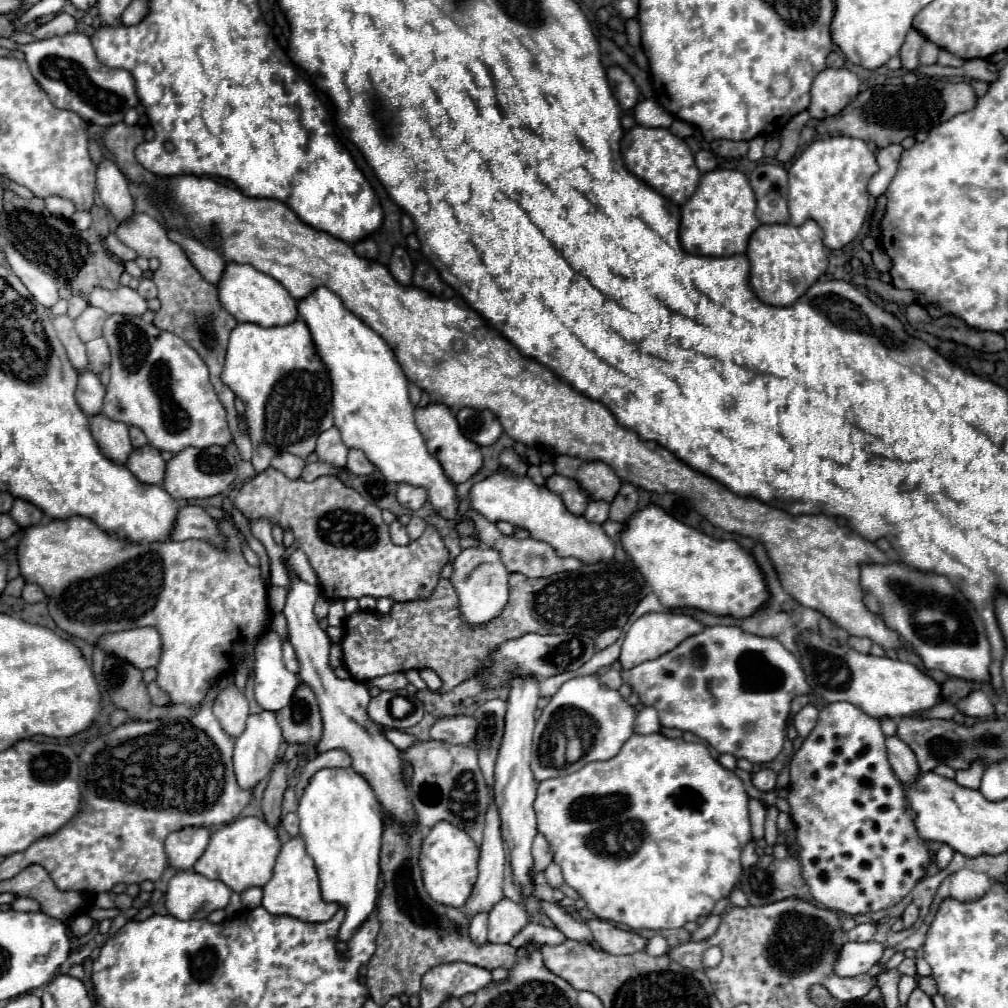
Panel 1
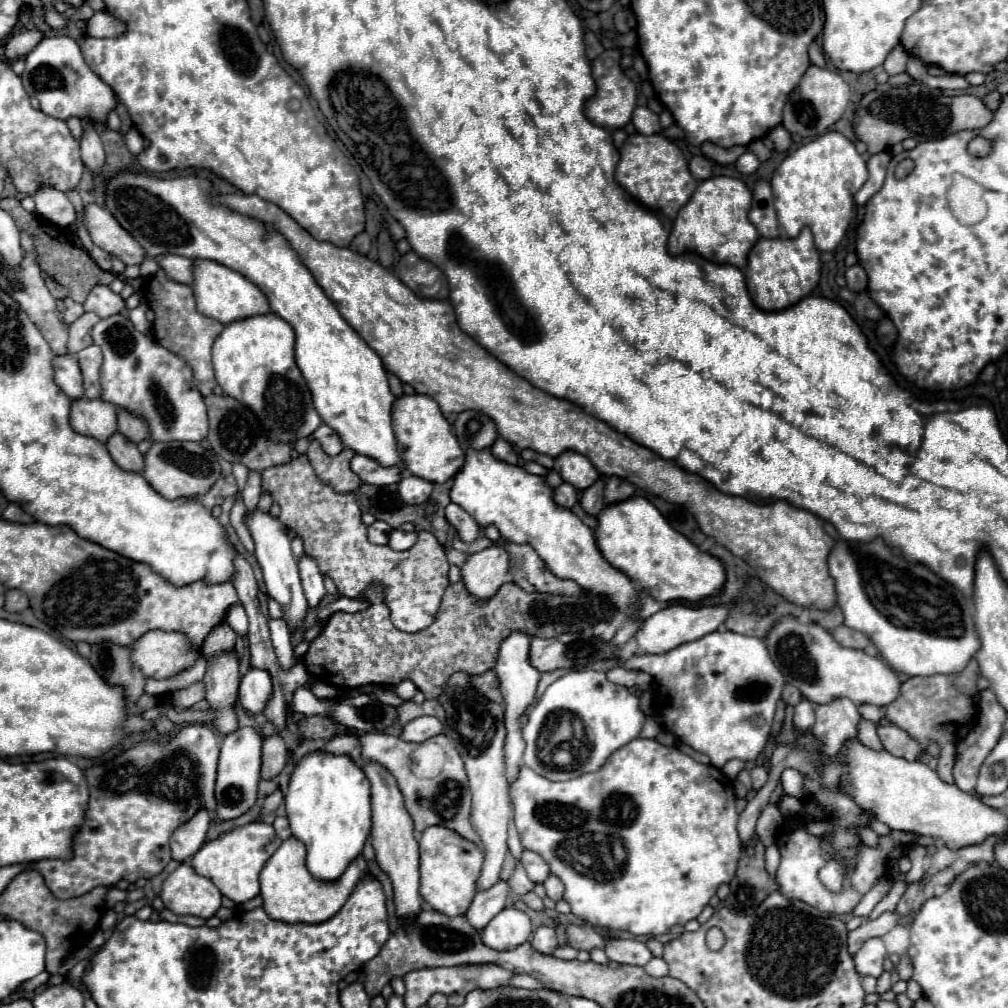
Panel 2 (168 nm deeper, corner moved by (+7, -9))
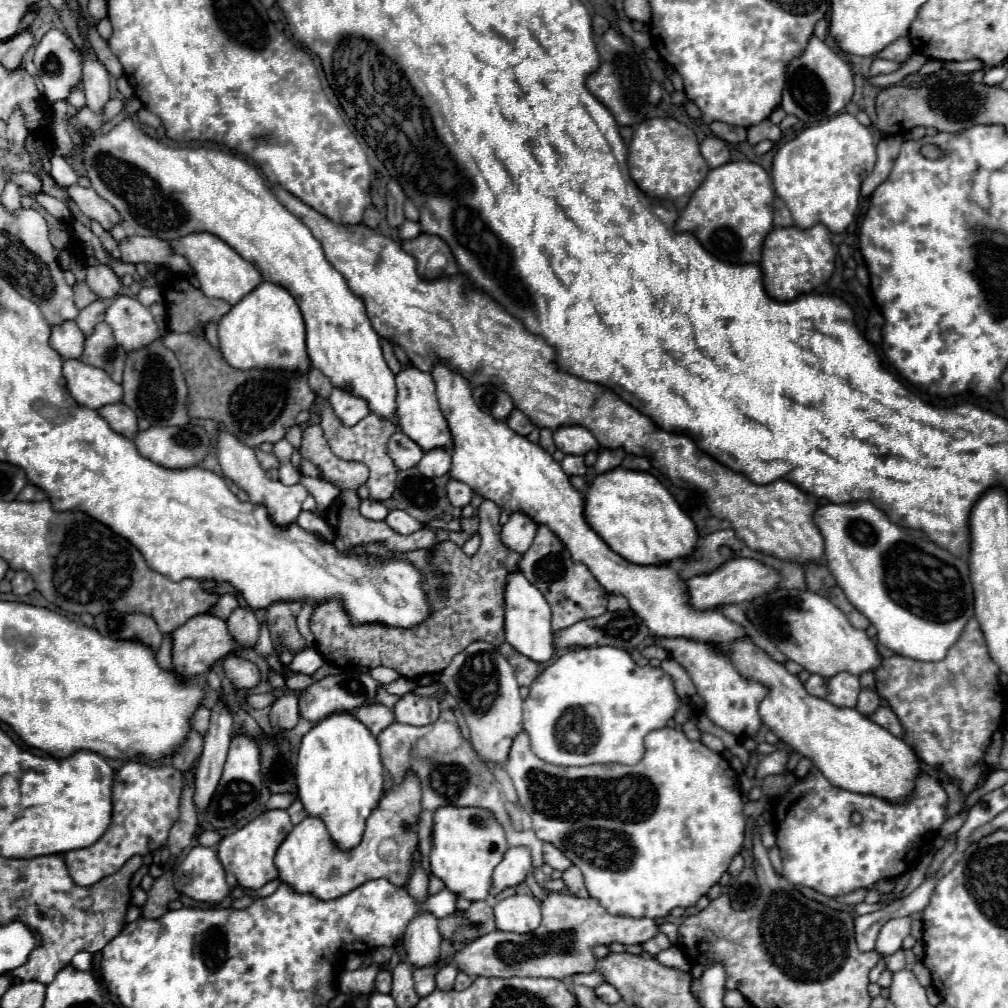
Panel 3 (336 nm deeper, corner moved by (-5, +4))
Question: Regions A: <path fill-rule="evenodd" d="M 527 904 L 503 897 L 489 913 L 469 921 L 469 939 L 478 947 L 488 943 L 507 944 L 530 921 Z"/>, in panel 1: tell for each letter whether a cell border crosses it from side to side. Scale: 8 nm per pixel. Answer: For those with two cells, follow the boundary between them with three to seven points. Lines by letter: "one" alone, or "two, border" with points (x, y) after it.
A: two, border (488, 913), (487, 928), (488, 942)

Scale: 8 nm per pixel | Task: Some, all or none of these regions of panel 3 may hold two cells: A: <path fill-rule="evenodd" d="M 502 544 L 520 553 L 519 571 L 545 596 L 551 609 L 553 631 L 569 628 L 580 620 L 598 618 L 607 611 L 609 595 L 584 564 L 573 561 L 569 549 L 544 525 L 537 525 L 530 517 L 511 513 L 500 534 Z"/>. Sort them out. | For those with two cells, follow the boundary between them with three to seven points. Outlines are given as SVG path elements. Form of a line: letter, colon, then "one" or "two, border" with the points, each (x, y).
A: two, border (538, 525), (529, 548), (522, 555)

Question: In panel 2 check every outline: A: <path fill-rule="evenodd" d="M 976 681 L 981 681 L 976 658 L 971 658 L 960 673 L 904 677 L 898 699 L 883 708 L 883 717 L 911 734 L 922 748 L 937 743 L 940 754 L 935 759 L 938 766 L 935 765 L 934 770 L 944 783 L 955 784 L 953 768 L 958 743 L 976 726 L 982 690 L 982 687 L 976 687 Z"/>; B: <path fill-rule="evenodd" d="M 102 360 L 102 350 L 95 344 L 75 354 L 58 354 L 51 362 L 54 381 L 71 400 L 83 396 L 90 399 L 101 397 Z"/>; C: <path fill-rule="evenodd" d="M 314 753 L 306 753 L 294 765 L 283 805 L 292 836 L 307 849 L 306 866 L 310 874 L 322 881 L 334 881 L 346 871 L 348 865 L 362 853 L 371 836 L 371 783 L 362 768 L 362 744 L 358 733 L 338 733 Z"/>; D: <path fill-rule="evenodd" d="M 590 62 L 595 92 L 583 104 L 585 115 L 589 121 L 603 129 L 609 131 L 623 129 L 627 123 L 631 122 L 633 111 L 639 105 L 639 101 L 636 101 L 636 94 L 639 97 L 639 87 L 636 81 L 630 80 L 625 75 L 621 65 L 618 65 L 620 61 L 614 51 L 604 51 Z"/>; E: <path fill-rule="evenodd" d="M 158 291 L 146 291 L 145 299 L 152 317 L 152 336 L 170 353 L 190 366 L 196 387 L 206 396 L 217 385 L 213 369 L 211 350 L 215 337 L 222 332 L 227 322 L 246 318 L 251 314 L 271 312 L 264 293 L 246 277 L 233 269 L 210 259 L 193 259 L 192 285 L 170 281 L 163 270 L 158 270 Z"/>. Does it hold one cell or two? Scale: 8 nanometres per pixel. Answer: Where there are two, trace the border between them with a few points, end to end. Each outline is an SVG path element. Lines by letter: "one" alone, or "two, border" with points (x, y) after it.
A: one
B: two, border (74, 354), (73, 356), (82, 375), (83, 395)
C: two, border (322, 750), (326, 749), (335, 753), (346, 752), (354, 761), (361, 765)
D: one
E: two, border (191, 285), (195, 308), (206, 316), (218, 320), (223, 325)

